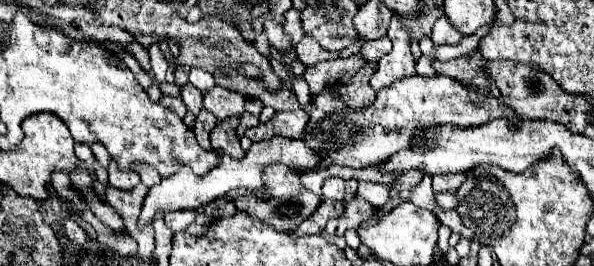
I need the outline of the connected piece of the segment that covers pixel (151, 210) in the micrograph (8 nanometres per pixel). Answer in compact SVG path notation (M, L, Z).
M274 137L270 141L260 141L260 143L252 143L252 147L248 149L246 157L242 161L234 161L230 159L228 155L220 157L220 163L208 173L208 175L194 175L192 171L178 171L176 175L172 177L166 177L162 179L160 185L152 187L144 199L144 205L142 205L142 213L138 217L138 227L146 227L146 225L152 225L154 217L158 213L172 213L172 211L196 211L208 203L212 203L214 199L226 195L228 191L236 189L236 187L246 187L246 189L258 189L262 187L262 173L264 173L264 167L270 165L270 163L284 163L284 165L296 165L300 169L314 169L318 167L322 161L320 155L316 155L312 149L308 149L304 145L302 139L296 139L296 141L290 141L286 137Z

